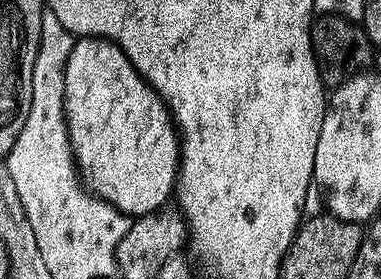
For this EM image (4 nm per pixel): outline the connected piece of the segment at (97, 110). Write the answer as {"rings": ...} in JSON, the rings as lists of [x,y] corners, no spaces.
{"rings":[[[82,37],[73,44],[64,75],[67,132],[83,184],[116,210],[137,217],[163,210],[171,202],[178,182],[180,136],[166,102],[138,74],[117,43],[97,37]]]}

